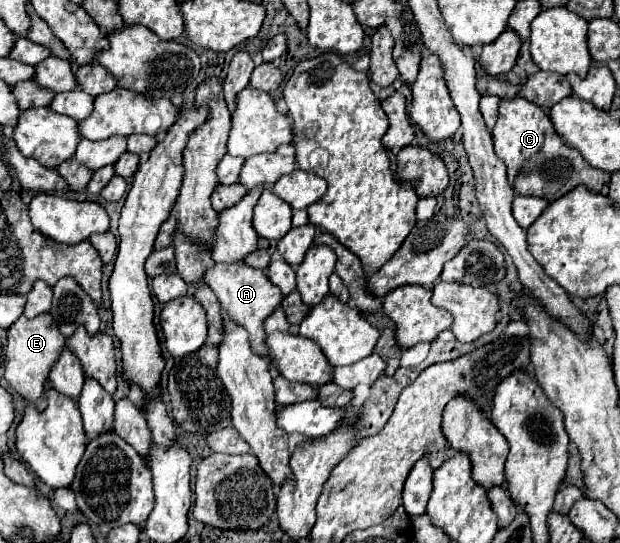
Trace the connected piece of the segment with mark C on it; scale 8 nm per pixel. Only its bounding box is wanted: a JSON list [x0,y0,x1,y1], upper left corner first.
[493,98,603,202]

